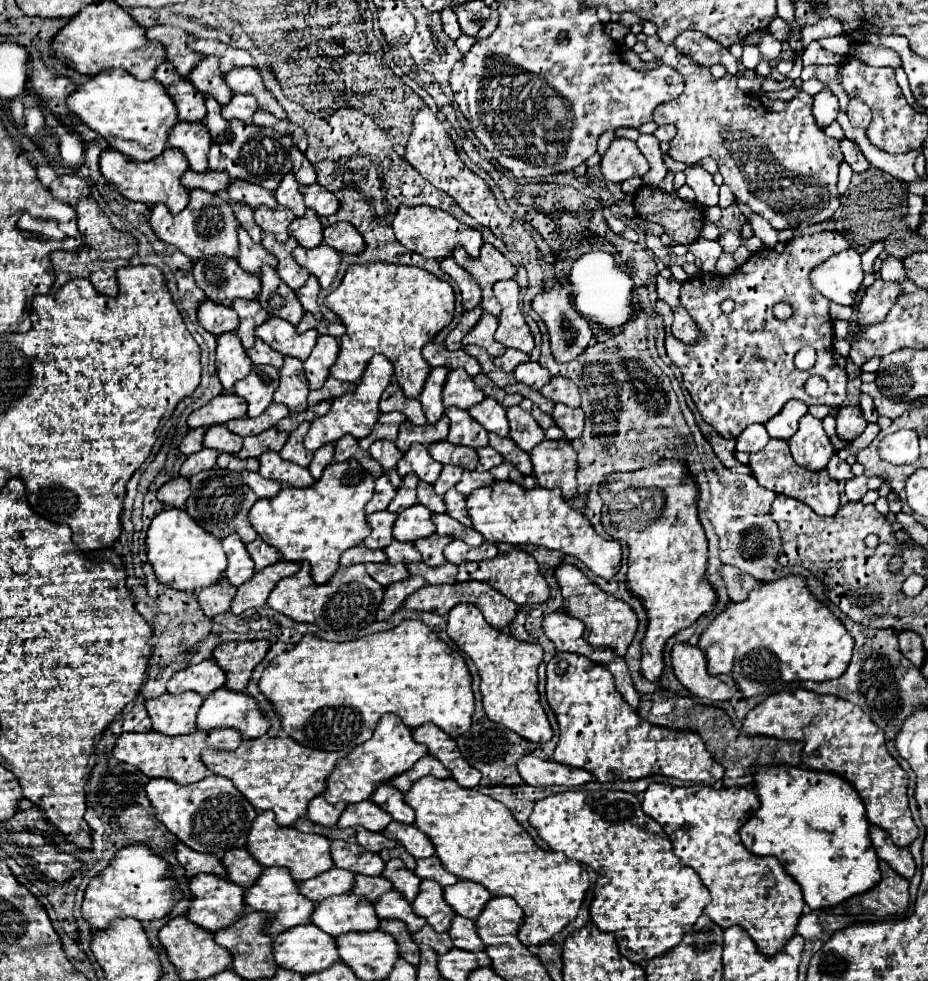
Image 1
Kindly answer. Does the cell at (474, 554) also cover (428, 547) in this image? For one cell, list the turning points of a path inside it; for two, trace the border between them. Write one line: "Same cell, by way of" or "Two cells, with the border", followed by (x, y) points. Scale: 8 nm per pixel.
Two cells, with the border (447, 561), (443, 551), (448, 544), (451, 544), (453, 542), (453, 539)

